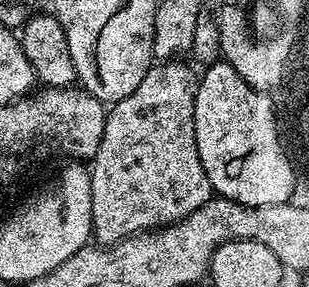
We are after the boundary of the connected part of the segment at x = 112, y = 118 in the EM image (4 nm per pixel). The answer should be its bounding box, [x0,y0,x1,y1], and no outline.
[89,61,215,245]

